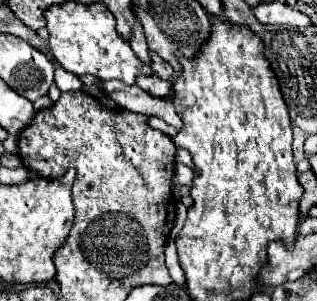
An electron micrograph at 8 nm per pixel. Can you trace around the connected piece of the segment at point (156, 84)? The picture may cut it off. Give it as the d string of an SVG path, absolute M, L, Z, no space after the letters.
M153 74L153 76L137 76L137 84L139 84L139 88L143 88L149 94L159 96L159 98L165 98L171 92L171 86L173 86L173 82L163 80L157 74Z

